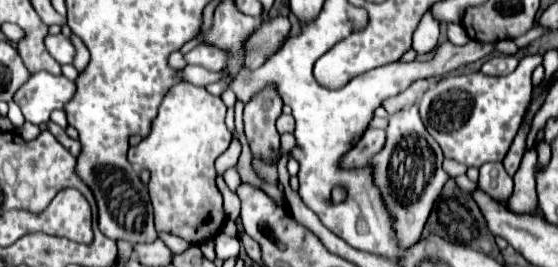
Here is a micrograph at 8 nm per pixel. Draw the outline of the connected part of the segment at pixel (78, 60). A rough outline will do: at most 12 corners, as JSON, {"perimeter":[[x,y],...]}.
{"perimeter":[[75,34],[70,40],[76,49],[73,66],[80,73],[90,61],[90,53]]}

